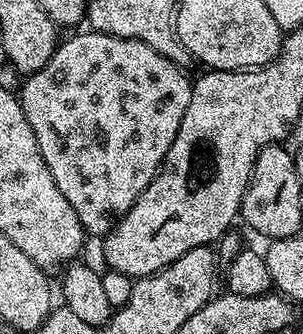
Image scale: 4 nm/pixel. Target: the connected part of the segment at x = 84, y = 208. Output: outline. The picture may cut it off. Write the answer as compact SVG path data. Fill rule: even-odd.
M86 29L83 35L74 35L71 39L63 38L52 53L48 65L44 65L44 69L40 69L34 75L25 76L20 88L24 117L28 117L32 133L36 133L36 145L40 145L40 157L44 157L48 173L52 173L52 181L56 181L60 193L64 193L68 205L76 209L76 217L80 217L80 225L86 230L87 236L105 237L118 224L119 219L123 219L128 213L128 209L132 209L136 197L140 197L140 193L144 193L144 189L148 189L148 185L157 177L168 149L172 149L172 141L176 141L176 133L180 129L180 121L184 121L188 101L192 101L192 79L191 76L186 76L182 69L168 57L156 53L152 45L144 45L144 41L112 37L93 29Z

